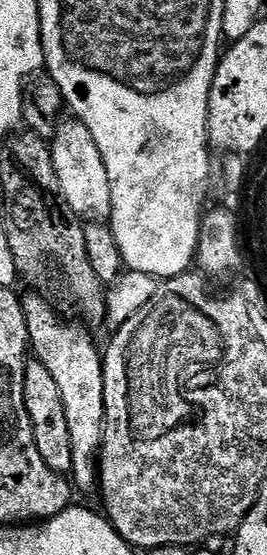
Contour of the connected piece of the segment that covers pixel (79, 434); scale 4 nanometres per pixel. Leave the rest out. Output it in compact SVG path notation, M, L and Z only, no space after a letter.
M30 303L24 305L24 317L28 321L30 349L35 360L41 361L46 367L46 371L50 371L50 375L54 375L54 383L58 383L58 391L62 391L62 407L66 407L66 423L70 423L71 480L77 490L95 490L98 485L100 443L104 440L104 362L102 353L101 350L96 350L91 335L87 333L89 330L83 324L69 323L57 315L51 304L40 304L44 305L30 305Z

